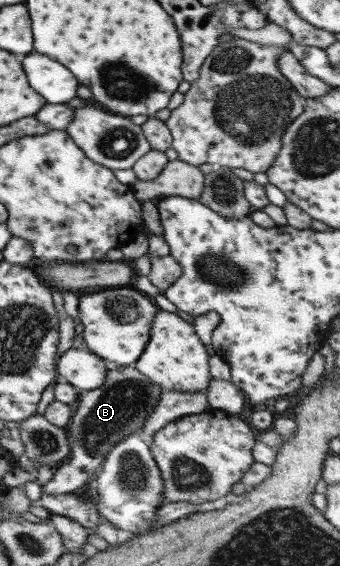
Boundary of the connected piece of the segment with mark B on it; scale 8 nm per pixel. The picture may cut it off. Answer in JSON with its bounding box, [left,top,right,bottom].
[41,364,162,495]

